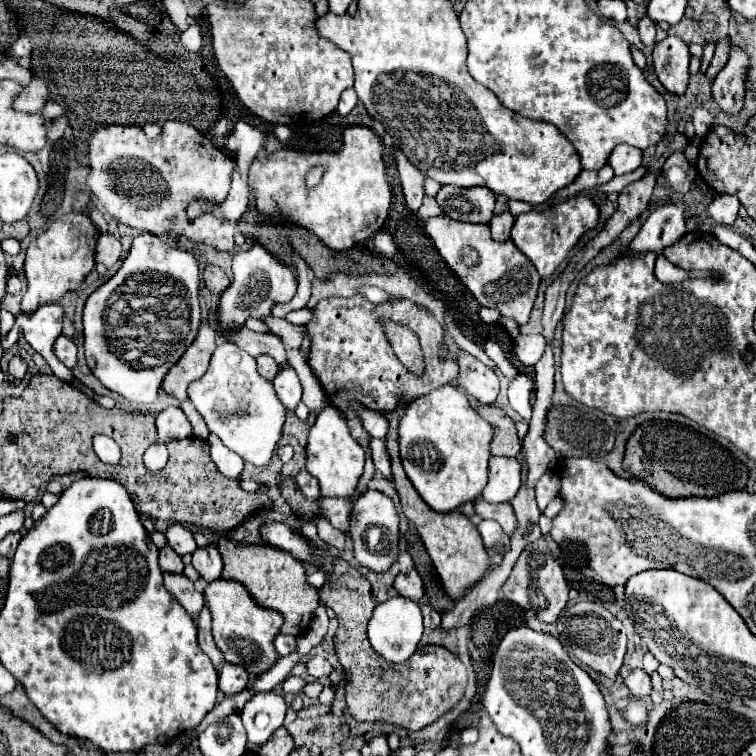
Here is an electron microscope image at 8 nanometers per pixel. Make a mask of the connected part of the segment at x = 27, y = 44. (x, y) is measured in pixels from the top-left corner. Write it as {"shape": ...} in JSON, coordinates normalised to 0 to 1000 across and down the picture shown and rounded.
{"shape":[[[25,49],[22,57],[17,57],[17,73],[22,75],[38,75],[44,70],[44,60],[36,49]]]}

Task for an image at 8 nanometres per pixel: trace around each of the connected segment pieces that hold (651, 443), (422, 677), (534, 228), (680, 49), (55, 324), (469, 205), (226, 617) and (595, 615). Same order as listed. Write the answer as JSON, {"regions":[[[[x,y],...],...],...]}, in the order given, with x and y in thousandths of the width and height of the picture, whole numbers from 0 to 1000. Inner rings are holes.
{"regions":[[[[858,557],[843,565],[829,583],[824,618],[829,618],[840,634],[888,660],[948,657],[991,642],[991,620],[962,591],[917,565],[888,557]]],[[[409,716],[409,724],[422,739],[443,742],[438,763],[422,779],[422,790],[443,808],[448,819],[440,851],[443,866],[459,893],[456,925],[462,943],[472,954],[509,954],[541,967],[554,967],[597,940],[610,927],[618,909],[618,888],[610,872],[589,856],[566,853],[553,857],[538,872],[538,877],[512,877],[504,866],[496,864],[485,845],[485,824],[496,806],[488,769],[478,763],[470,750],[448,737],[443,739],[433,726],[419,724],[414,716]]],[[[763,258],[763,261],[750,263],[747,269],[726,274],[721,279],[705,276],[700,282],[684,284],[675,315],[684,324],[684,329],[689,335],[694,335],[694,340],[700,340],[700,345],[708,351],[713,364],[718,369],[724,369],[745,348],[745,343],[766,321],[766,316],[776,306],[787,303],[790,295],[792,295],[792,274],[787,271],[787,266],[776,258]]],[[[880,49],[864,62],[864,91],[885,123],[906,123],[911,112],[911,62],[898,49]]],[[[78,401],[57,403],[41,417],[22,417],[22,430],[30,438],[30,446],[52,470],[57,470],[70,496],[86,504],[97,504],[99,501],[97,493],[75,475],[70,464],[73,448],[81,443],[81,427],[83,427],[83,406]]],[[[586,245],[575,263],[586,282],[604,292],[647,295],[652,287],[655,255],[644,253],[644,247],[612,250],[604,245]]],[[[287,766],[274,771],[269,787],[282,816],[282,843],[287,856],[298,864],[298,874],[324,882],[335,896],[356,888],[366,877],[366,861],[361,856],[361,845],[369,840],[374,816],[366,808],[343,803],[332,792],[332,787],[321,779],[324,776],[319,776],[319,771],[313,769]]],[[[766,795],[758,803],[747,806],[742,816],[737,819],[737,837],[745,848],[745,853],[753,858],[755,869],[766,874],[769,880],[776,880],[779,885],[803,893],[806,898],[813,898],[821,888],[824,869],[829,864],[829,829],[827,824],[811,813],[808,808],[808,795],[806,798],[784,798],[784,795]]]]}

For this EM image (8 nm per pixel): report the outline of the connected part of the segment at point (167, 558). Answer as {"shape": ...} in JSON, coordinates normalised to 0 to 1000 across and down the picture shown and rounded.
{"shape":[[[226,724],[210,729],[210,750],[221,758],[242,758],[242,742],[237,734],[231,734],[231,729],[226,729]]]}

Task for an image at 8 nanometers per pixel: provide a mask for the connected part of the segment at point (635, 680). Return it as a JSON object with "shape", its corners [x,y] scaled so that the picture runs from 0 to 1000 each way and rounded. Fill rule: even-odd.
{"shape":[[[848,885],[835,888],[827,896],[827,906],[835,911],[835,917],[840,922],[856,922],[861,917],[861,896],[853,888],[848,888]]]}

